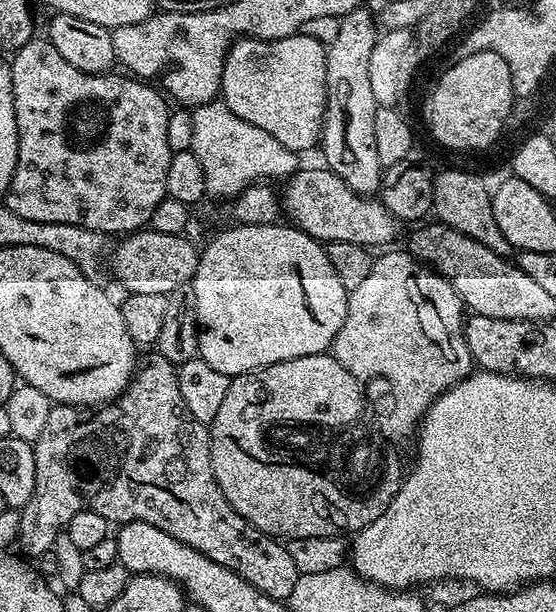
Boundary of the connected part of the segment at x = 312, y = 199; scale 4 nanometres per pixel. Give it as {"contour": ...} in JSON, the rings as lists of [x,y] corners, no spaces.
{"contour":[[[319,166],[304,167],[287,176],[284,184],[288,184],[284,187],[284,195],[282,191],[283,214],[289,215],[292,218],[289,220],[311,239],[318,239],[324,245],[350,241],[354,245],[380,249],[395,244],[392,242],[395,241],[401,224],[388,206],[380,202],[379,198],[359,195],[350,189],[350,185],[346,185],[346,181],[342,181],[342,177],[328,170],[327,166]]]}

